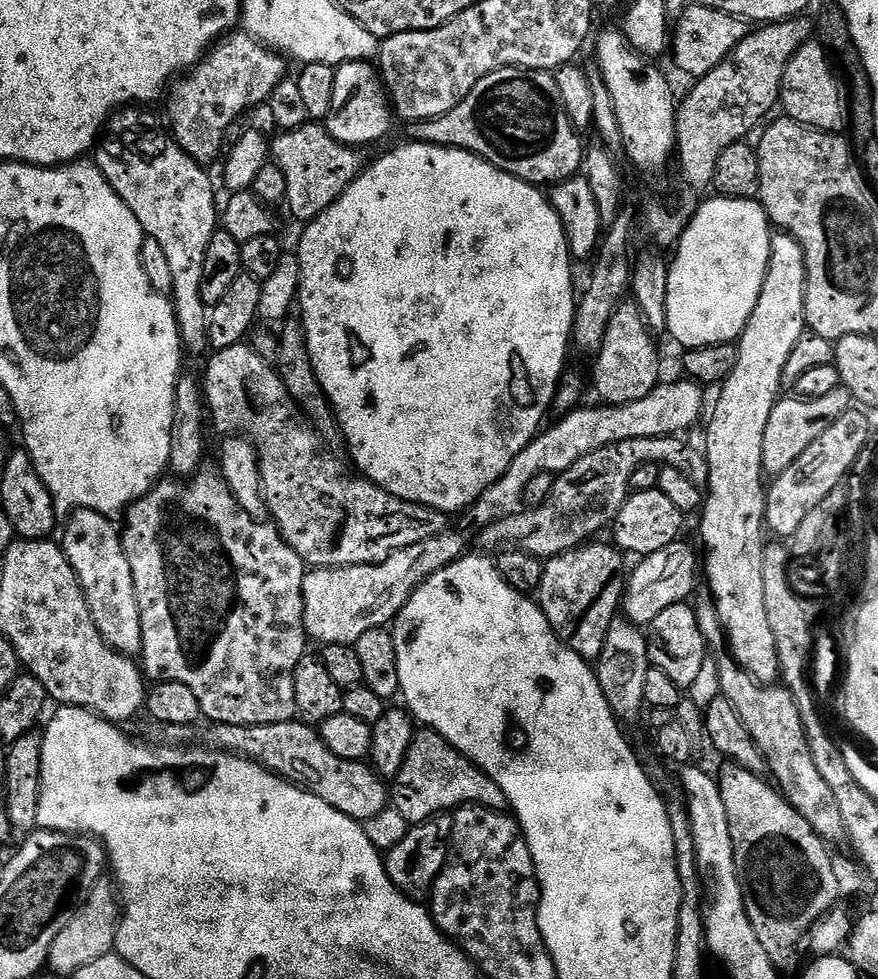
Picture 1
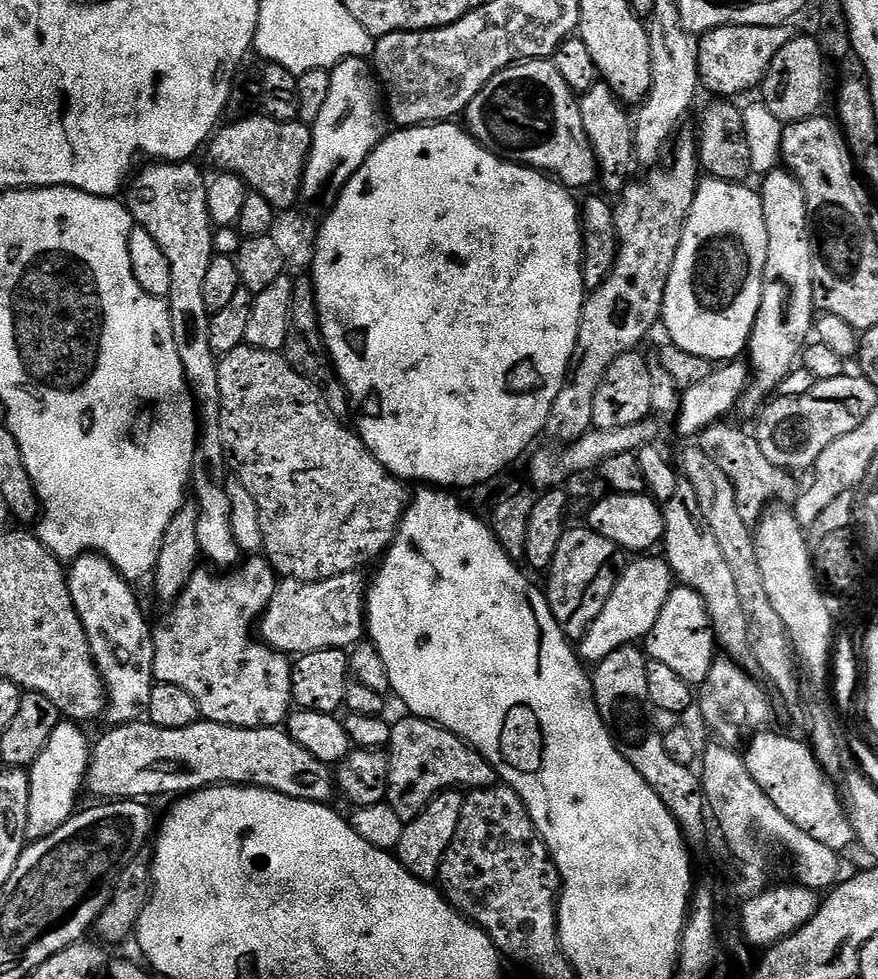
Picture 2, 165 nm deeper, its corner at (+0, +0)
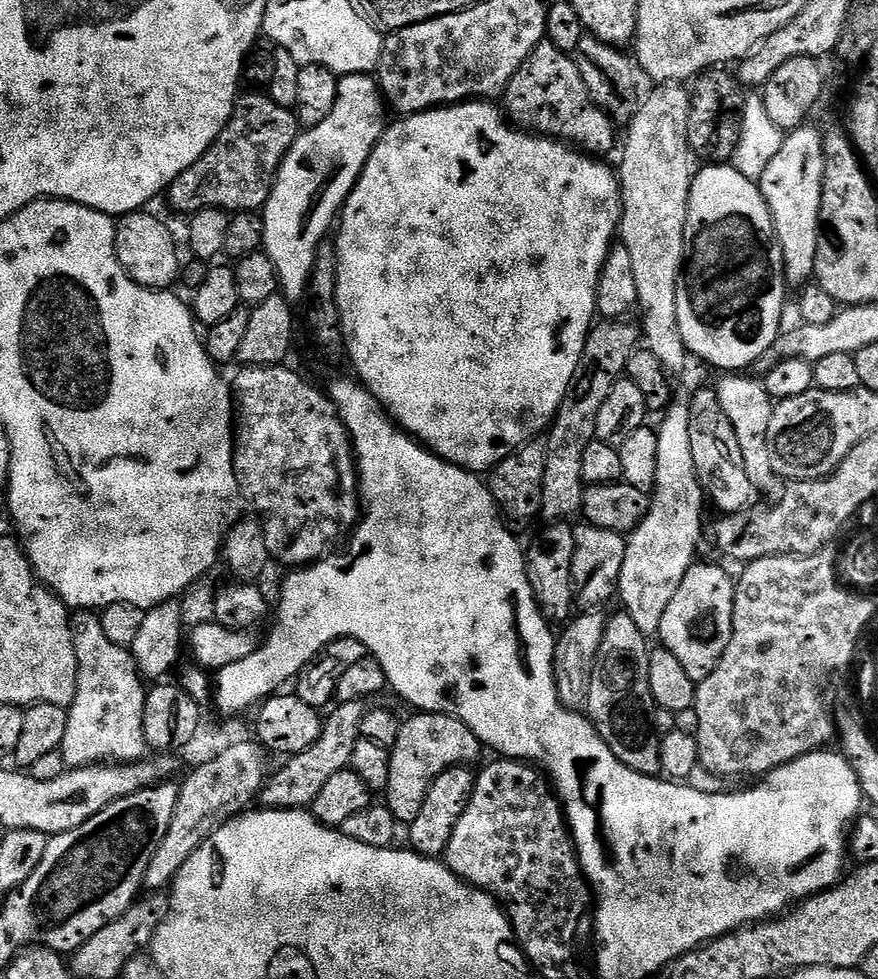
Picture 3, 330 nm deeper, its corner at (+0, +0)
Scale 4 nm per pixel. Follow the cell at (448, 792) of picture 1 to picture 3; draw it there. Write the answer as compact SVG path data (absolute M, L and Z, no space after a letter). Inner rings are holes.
M417 711L412 715L416 716L410 717L409 720L405 719L401 723L398 742L394 742L390 750L390 782L386 793L386 807L392 811L396 821L404 826L412 824L414 818L418 818L418 810L422 810L422 802L428 793L428 787L432 785L434 778L438 778L438 774L451 768L475 765L475 760L479 758L480 752L482 753L480 739L476 737L474 730L470 730L470 726L466 726L466 722L441 712Z

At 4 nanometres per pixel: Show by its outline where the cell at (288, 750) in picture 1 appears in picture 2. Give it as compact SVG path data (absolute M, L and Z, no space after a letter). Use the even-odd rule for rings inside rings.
M201 719L199 722L195 724L191 724L190 726L182 726L182 730L166 730L162 726L158 726L157 724L153 724L151 722L137 722L134 724L117 724L115 726L109 727L107 729L109 732L105 734L104 737L101 738L100 741L95 741L94 747L90 752L90 759L88 762L88 774L86 777L86 788L87 791L92 791L94 795L100 796L101 801L111 802L113 800L140 800L141 798L148 798L144 796L172 796L175 797L177 794L187 794L189 792L199 792L201 788L210 788L213 786L219 786L222 784L243 784L245 786L255 786L258 788L271 788L274 792L281 792L282 794L286 794L290 798L294 798L295 800L309 800L310 802L314 802L315 804L322 804L328 801L331 801L331 796L333 792L334 796L334 772L329 765L326 765L321 762L318 758L314 758L314 754L310 754L310 750L302 750L302 746L298 746L298 742L294 742L294 738L290 738L288 736L287 731L283 727L278 728L235 728L234 726L230 726L229 724L215 724L214 722L210 722L209 720Z

